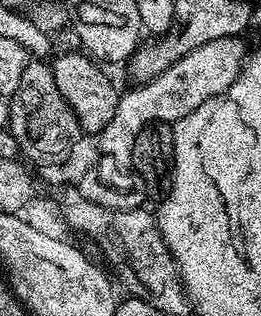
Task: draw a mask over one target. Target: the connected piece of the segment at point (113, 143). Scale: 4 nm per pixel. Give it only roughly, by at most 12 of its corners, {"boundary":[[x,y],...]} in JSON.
{"boundary":[[241,37],[192,48],[119,97],[96,135],[129,163],[149,122],[179,122],[224,94],[244,61]]}

